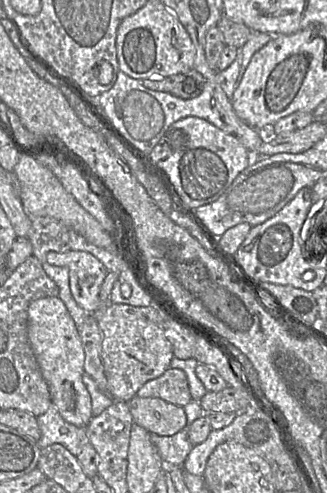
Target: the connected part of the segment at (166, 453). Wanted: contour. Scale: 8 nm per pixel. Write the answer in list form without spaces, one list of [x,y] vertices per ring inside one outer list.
[[[188,426],[172,436],[151,433],[150,438],[166,467],[182,467],[193,448],[188,438]]]

